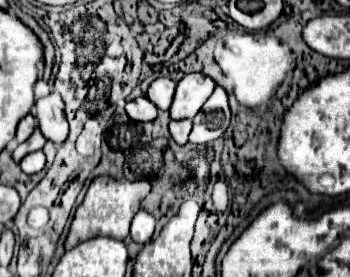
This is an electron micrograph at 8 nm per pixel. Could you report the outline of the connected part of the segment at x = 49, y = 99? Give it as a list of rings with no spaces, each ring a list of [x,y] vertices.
[[[52,92],[40,100],[36,100],[38,110],[38,124],[42,134],[52,140],[56,146],[64,142],[68,136],[68,122],[64,116],[64,102],[58,92]]]

